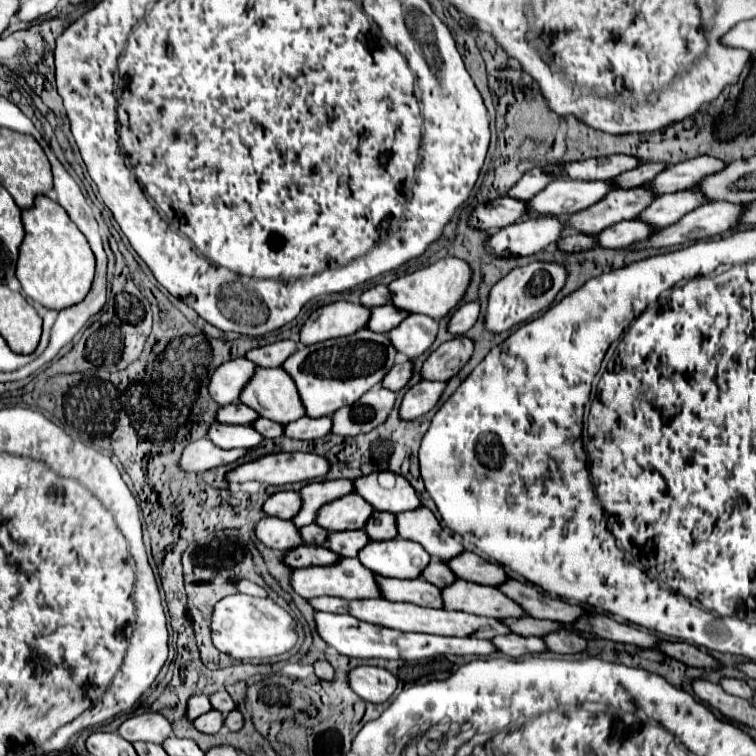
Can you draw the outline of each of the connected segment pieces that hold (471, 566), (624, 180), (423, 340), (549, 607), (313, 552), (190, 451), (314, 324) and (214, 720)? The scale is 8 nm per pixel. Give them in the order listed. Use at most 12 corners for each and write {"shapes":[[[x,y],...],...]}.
{"shapes":[[[471,551],[449,559],[459,579],[491,585],[505,581],[503,567]],[[639,165],[615,179],[615,189],[651,181],[665,165]],[[407,315],[387,333],[409,359],[431,347],[437,321]],[[529,583],[497,585],[529,617],[571,625],[583,607]],[[299,545],[285,551],[291,569],[331,565],[335,553],[319,545]],[[209,439],[191,441],[179,469],[203,473],[227,465],[247,449],[219,449]],[[337,301],[315,309],[299,341],[347,337],[365,327],[369,309]],[[215,709],[199,715],[193,727],[201,733],[217,733],[223,715]]]}

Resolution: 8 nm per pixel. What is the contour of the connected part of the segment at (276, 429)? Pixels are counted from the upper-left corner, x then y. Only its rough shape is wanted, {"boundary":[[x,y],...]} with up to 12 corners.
{"boundary":[[255,419],[253,429],[265,439],[281,437],[281,427],[269,419]]}

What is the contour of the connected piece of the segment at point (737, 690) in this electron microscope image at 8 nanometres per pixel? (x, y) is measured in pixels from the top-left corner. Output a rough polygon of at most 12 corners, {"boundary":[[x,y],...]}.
{"boundary":[[723,677],[721,687],[741,699],[751,699],[753,689],[743,679]]}

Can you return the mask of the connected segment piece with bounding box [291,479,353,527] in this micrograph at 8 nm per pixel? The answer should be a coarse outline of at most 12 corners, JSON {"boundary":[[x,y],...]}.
{"boundary":[[349,479],[311,481],[301,487],[297,527],[313,523],[317,509],[353,491]]}

